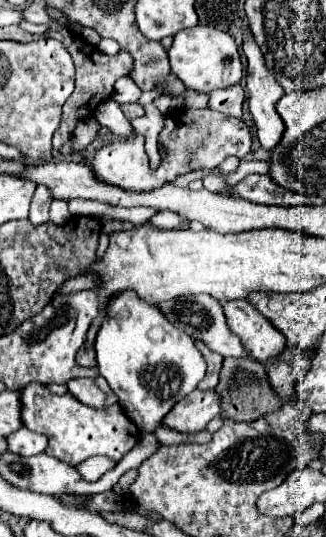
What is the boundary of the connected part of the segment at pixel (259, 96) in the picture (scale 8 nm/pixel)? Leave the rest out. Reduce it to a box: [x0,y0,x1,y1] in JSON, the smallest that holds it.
[242,31,284,151]

